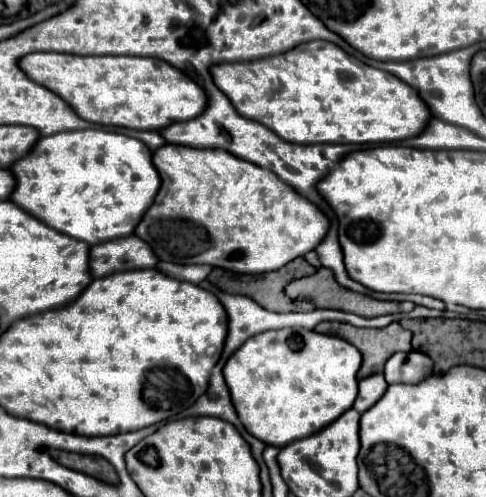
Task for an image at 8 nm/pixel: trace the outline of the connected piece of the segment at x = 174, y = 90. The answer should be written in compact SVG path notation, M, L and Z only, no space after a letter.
M30 53L20 59L22 71L62 97L82 119L100 125L160 131L176 121L198 117L208 101L200 85L170 63L154 57Z

